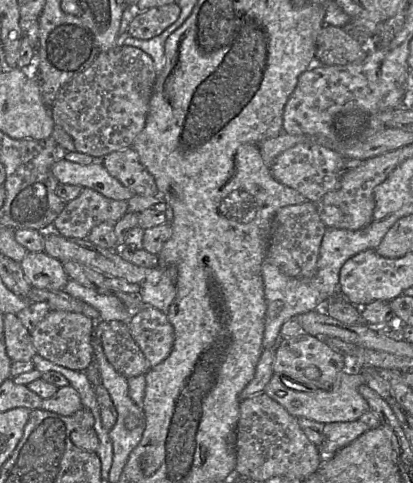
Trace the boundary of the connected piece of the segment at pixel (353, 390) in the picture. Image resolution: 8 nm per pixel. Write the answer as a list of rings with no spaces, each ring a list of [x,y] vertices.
[[[359,369],[345,370],[337,376],[335,382],[327,390],[307,389],[304,385],[286,380],[285,384],[282,377],[274,373],[264,393],[296,418],[314,420],[322,424],[347,422],[359,420],[364,413],[370,410],[368,402],[359,393],[359,386],[365,384],[365,378]]]

